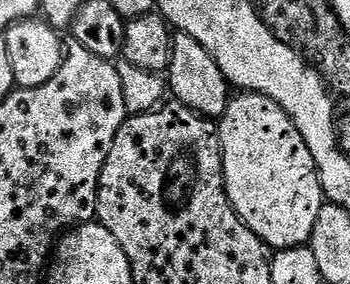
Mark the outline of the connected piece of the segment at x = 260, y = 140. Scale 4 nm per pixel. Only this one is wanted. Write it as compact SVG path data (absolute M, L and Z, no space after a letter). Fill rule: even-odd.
M246 92L236 96L229 100L223 117L218 121L228 202L232 204L232 209L240 216L241 221L246 223L246 227L250 227L254 235L258 235L268 244L269 250L279 251L308 245L312 239L314 223L318 223L318 211L326 204L314 155L310 155L310 147L306 147L306 139L302 139L290 115L286 115L286 111L282 111L282 107L274 103L274 99Z

